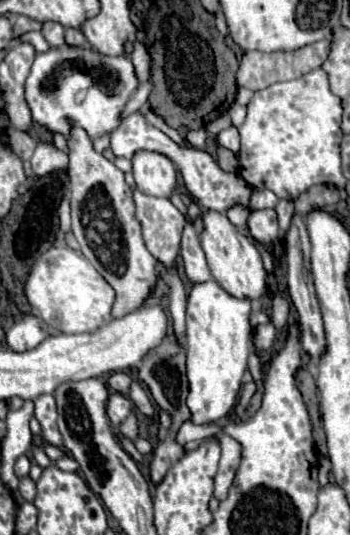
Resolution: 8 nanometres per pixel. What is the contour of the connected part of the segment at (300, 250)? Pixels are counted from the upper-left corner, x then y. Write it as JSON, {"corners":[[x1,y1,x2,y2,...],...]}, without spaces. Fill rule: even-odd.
{"corners":[[294,214,290,230,286,234,286,262,288,262,288,292,290,298,300,314,300,328,302,328,302,350,310,358,320,358,326,352,326,334,320,314,320,304,314,290,314,280,310,272,310,238,306,232,306,224,300,214]]}

